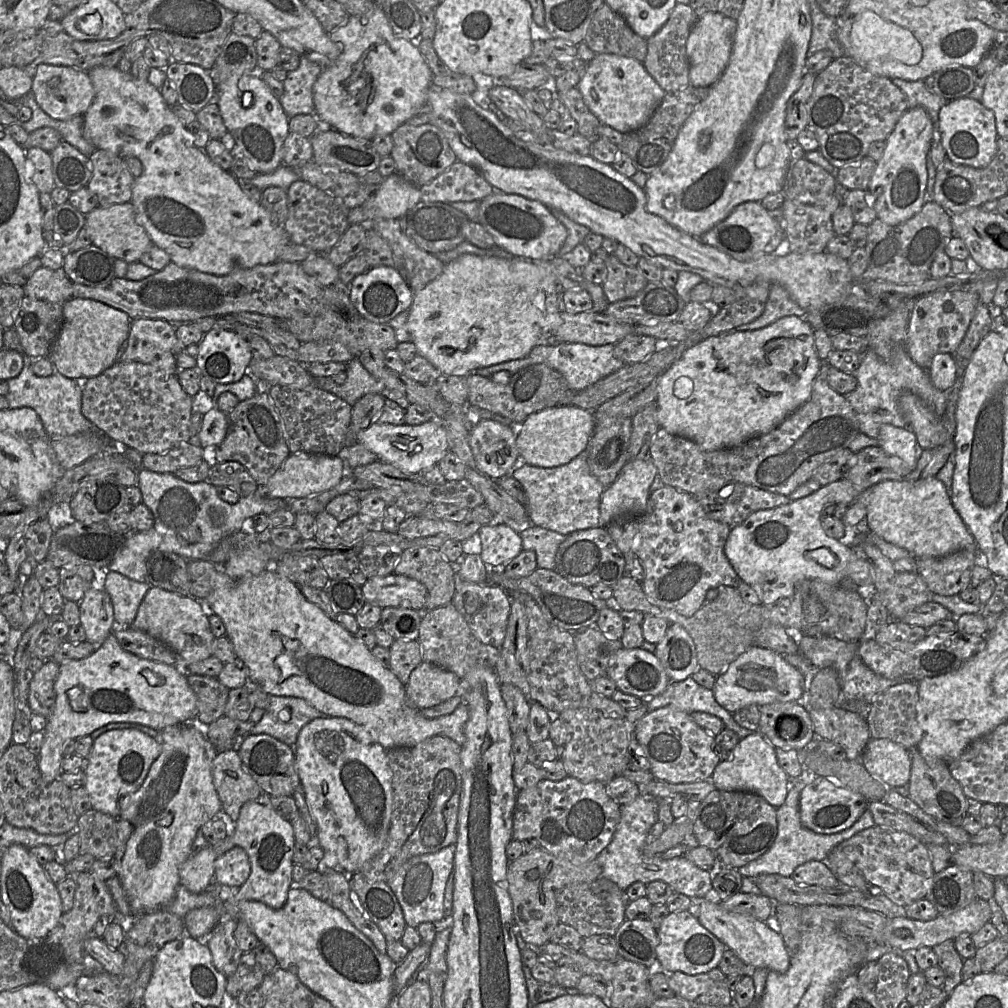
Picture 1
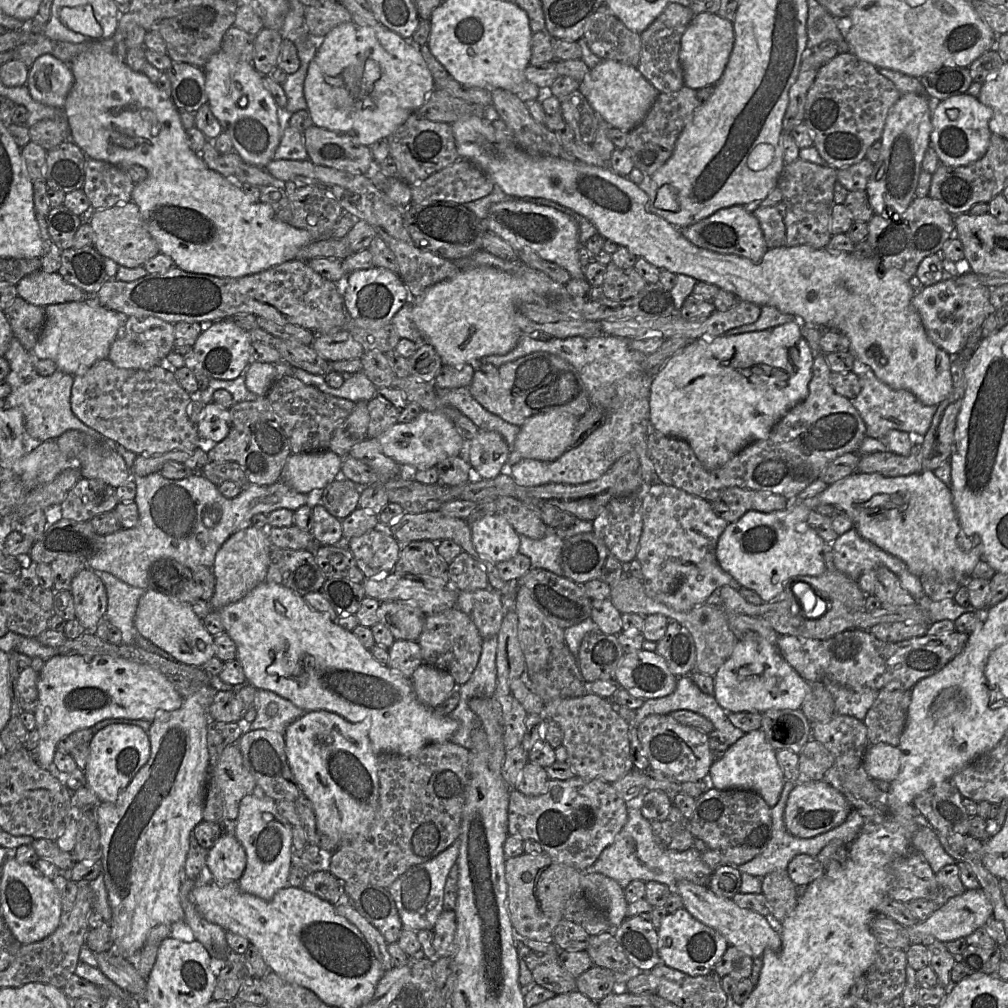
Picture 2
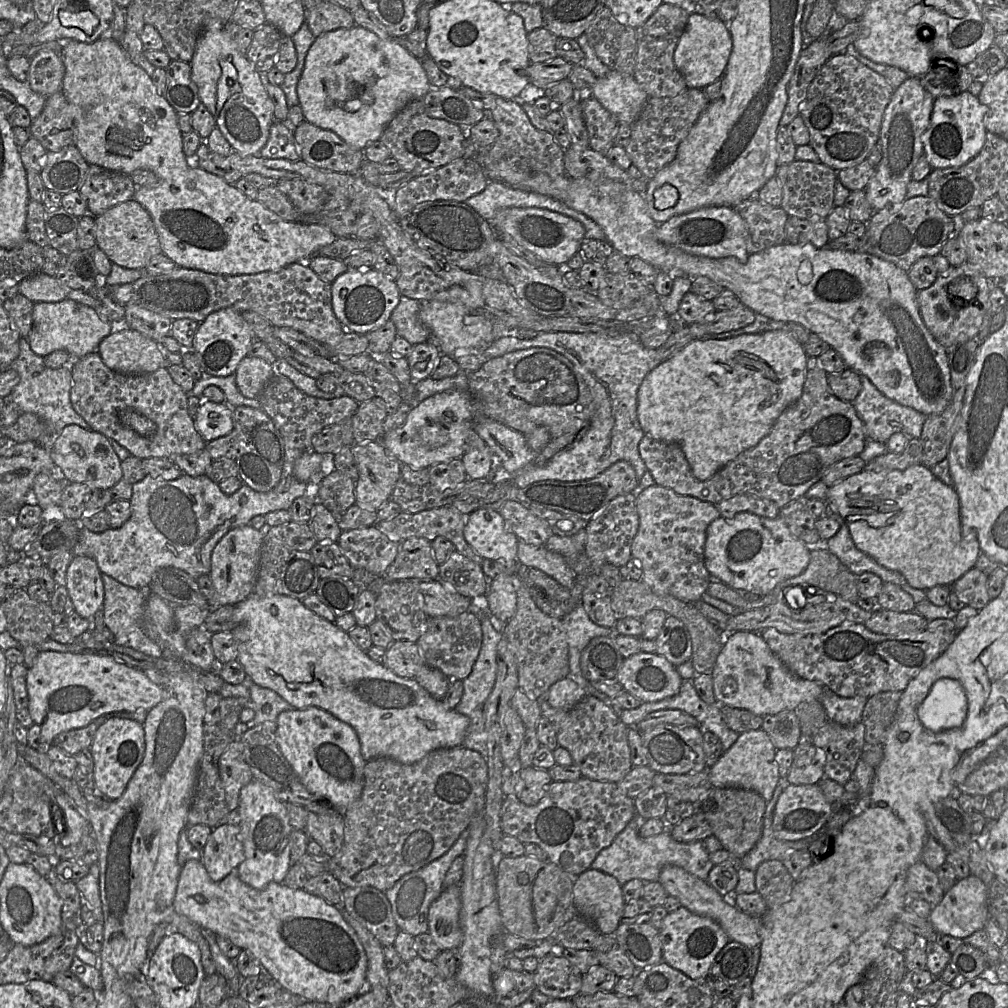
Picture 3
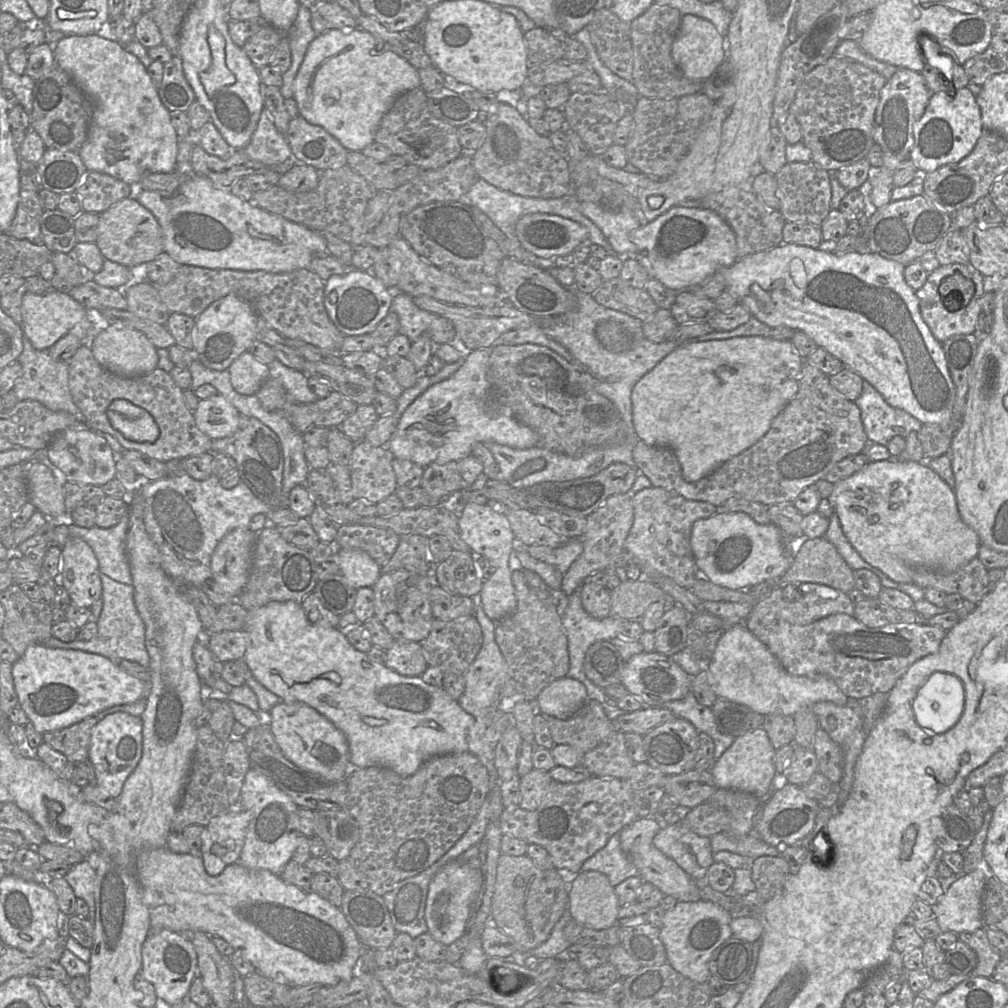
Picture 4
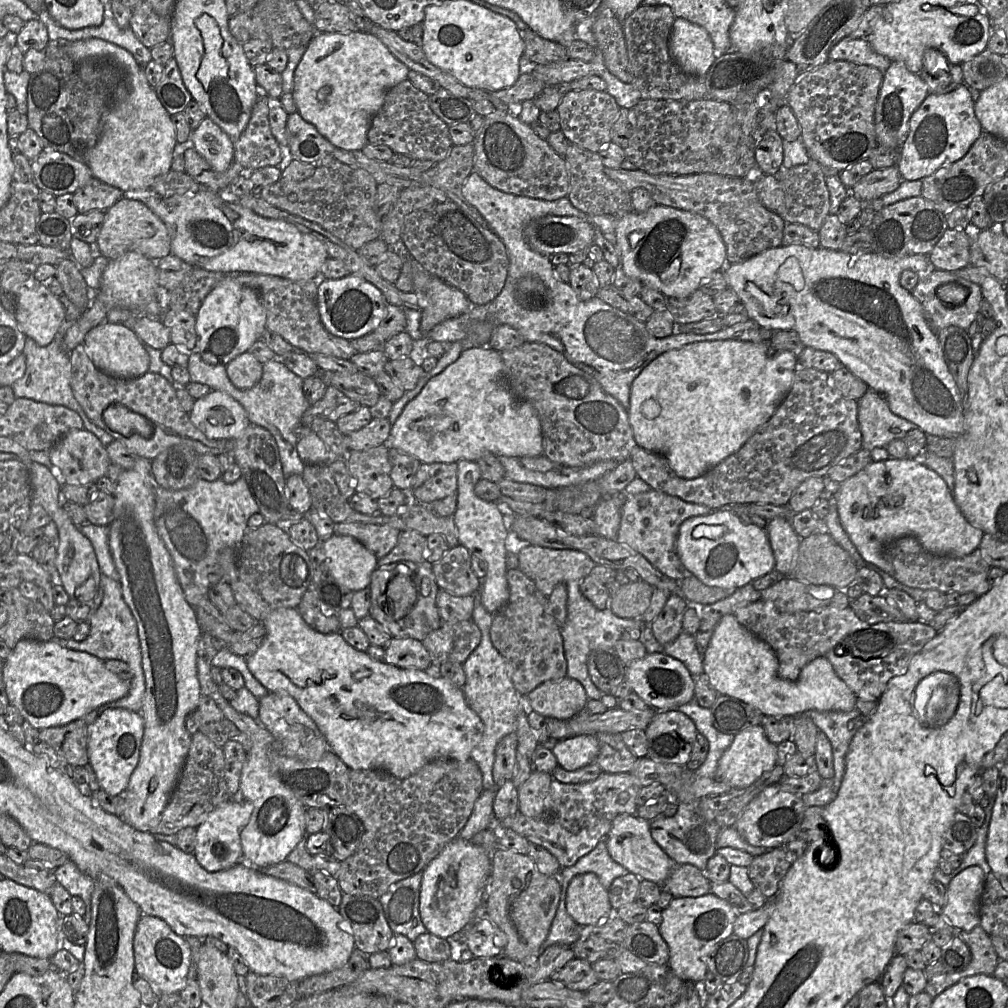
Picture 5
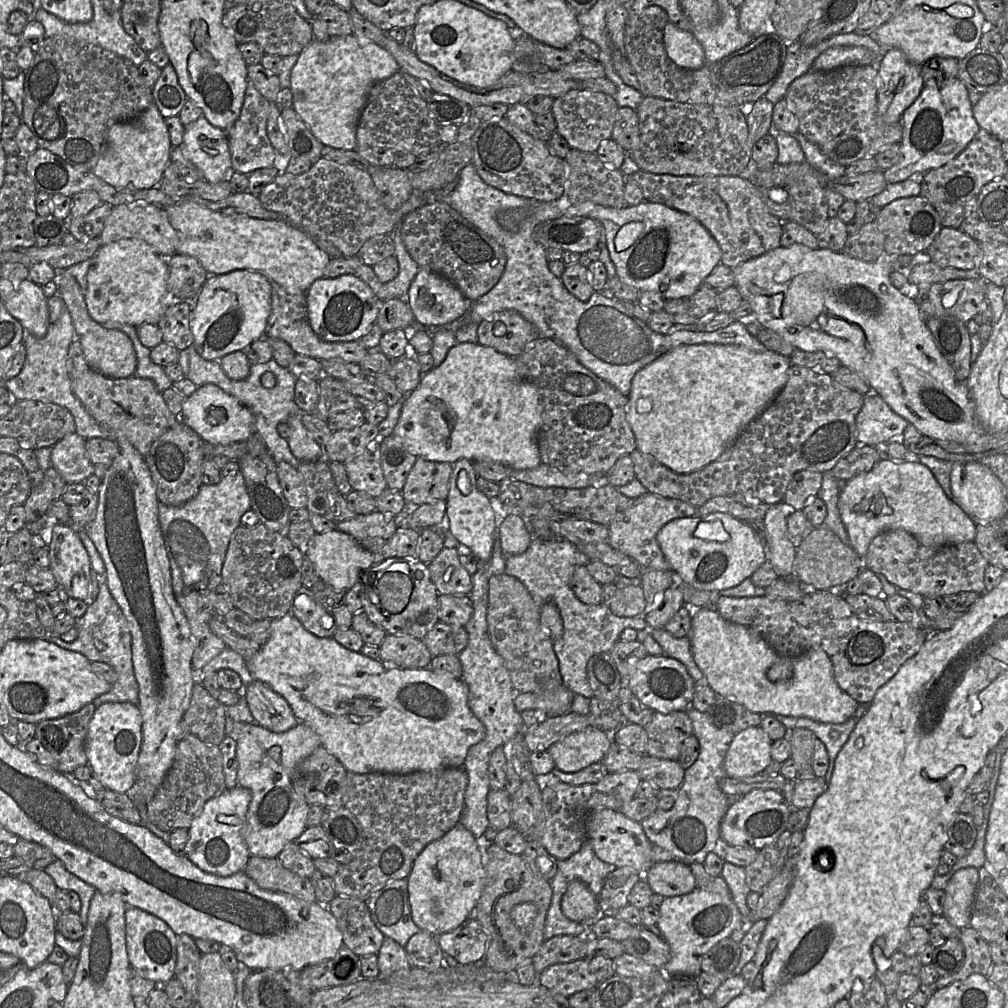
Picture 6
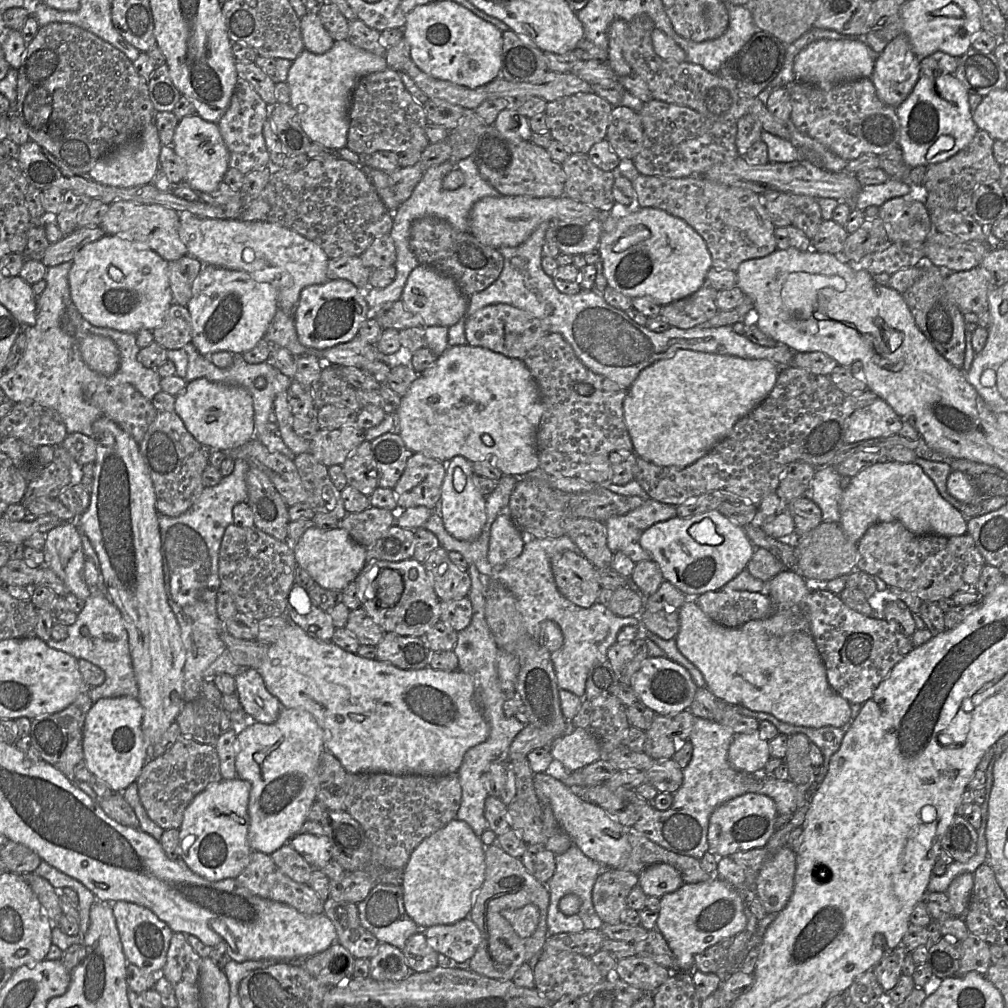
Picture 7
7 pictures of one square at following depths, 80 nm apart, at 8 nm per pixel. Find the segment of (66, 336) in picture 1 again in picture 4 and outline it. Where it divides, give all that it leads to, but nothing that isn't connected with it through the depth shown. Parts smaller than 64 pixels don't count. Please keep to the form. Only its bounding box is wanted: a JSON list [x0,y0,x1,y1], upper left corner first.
[21,289,88,350]

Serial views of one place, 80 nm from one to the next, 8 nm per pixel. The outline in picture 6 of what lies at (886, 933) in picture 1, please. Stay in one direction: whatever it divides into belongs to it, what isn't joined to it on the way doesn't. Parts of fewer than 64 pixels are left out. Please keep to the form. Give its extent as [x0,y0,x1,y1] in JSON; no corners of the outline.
[944,867,979,929]

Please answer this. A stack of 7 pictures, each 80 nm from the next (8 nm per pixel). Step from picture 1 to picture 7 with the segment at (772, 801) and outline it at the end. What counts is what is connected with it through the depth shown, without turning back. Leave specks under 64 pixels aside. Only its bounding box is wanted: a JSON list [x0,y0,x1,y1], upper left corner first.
[728,729,770,774]

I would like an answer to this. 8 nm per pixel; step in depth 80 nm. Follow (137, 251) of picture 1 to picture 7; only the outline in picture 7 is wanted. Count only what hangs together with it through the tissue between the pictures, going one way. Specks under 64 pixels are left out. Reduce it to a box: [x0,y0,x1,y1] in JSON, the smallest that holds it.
[101,201,188,262]

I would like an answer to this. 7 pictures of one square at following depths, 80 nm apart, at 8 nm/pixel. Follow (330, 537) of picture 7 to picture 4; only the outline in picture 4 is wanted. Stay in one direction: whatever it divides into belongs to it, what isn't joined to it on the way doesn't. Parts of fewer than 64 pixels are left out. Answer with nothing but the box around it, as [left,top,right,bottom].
[337,548,382,589]

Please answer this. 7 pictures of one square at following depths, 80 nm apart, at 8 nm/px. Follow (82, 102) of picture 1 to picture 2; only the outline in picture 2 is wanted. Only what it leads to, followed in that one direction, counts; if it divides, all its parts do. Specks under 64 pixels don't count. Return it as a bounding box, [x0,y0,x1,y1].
[27,54,73,108]

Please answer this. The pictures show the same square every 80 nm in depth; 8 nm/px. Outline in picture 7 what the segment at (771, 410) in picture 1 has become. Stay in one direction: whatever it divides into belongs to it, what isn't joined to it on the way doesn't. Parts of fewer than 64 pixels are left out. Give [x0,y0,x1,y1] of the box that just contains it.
[624,349,780,468]

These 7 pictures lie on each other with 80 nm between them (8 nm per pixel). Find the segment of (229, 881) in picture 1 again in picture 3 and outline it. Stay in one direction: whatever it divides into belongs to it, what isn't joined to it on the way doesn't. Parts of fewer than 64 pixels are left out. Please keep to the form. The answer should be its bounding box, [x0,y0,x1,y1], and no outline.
[202,823,243,882]

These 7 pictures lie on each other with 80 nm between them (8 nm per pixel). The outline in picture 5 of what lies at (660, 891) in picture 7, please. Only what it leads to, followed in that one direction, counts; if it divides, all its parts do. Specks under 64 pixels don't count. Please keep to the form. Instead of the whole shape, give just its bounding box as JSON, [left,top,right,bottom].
[662,864,711,898]

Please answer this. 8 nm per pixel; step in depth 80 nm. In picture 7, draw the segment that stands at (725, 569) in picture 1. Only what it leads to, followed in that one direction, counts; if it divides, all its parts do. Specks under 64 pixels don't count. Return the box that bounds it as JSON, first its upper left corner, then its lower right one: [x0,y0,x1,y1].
[604,498,677,563]

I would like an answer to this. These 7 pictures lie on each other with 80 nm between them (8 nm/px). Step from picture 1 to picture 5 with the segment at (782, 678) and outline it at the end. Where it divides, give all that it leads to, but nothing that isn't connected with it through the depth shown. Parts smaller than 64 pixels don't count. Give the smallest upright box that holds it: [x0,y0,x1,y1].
[702,614,858,716]

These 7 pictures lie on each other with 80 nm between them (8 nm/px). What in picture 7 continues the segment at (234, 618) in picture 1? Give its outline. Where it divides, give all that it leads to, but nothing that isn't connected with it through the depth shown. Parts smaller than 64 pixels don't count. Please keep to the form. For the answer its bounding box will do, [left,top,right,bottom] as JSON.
[258,622,489,776]

